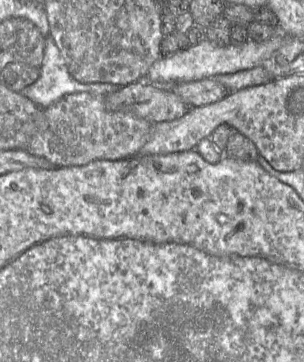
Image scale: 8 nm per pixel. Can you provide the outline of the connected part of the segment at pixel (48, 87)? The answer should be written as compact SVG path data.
M48 35L45 40L40 76L34 83L25 87L20 94L44 109L72 93L88 92L105 96L120 88L110 83L84 84L76 81L70 75L53 38Z

